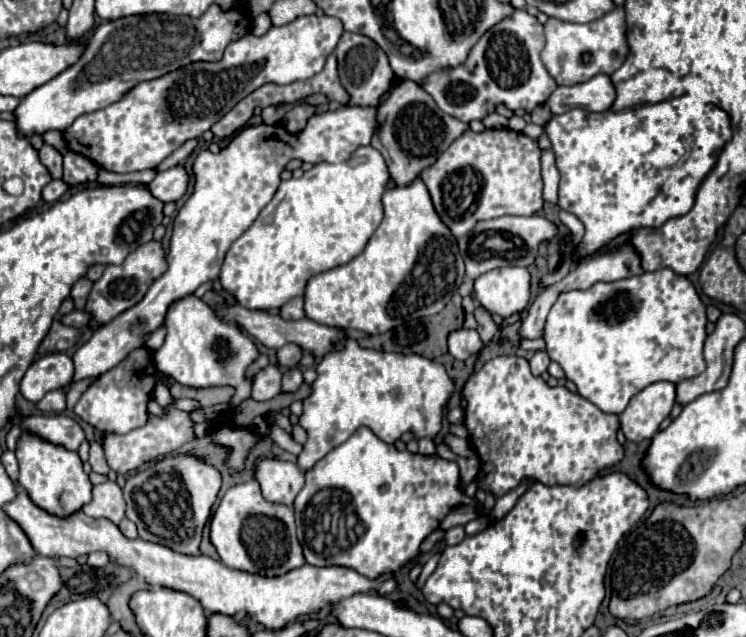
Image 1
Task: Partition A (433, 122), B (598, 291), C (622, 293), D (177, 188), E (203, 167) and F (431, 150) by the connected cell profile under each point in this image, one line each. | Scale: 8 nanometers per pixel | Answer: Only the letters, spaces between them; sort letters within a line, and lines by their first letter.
A F
B C
D
E

